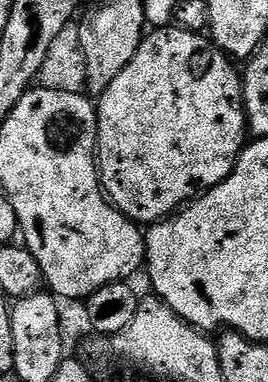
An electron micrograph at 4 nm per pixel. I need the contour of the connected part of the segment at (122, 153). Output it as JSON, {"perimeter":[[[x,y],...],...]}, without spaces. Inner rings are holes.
{"perimeter":[[[170,24],[164,29],[154,29],[146,33],[145,39],[139,44],[139,52],[131,56],[131,64],[115,76],[111,88],[99,96],[97,107],[97,169],[101,185],[109,199],[117,209],[121,210],[133,222],[152,224],[162,222],[178,209],[197,197],[198,194],[219,185],[235,168],[238,156],[247,145],[247,123],[245,121],[245,93],[241,90],[242,75],[235,67],[234,59],[225,54],[204,33],[186,30],[176,24]]]}

